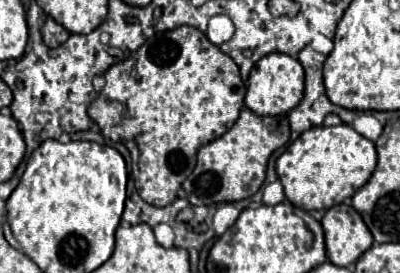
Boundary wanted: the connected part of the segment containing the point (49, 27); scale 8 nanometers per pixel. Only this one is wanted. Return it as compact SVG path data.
M47 18L47 22L41 28L41 34L49 48L57 48L59 44L63 44L69 38L69 32L61 24L57 24L53 18Z

